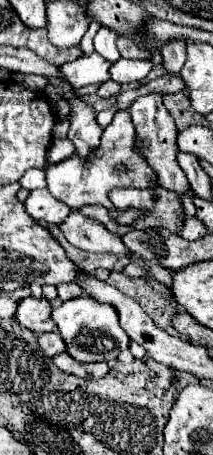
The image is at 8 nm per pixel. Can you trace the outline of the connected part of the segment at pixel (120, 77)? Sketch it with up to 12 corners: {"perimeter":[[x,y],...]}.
{"perimeter":[[120,58],[110,76],[118,84],[142,80],[150,60]]}

